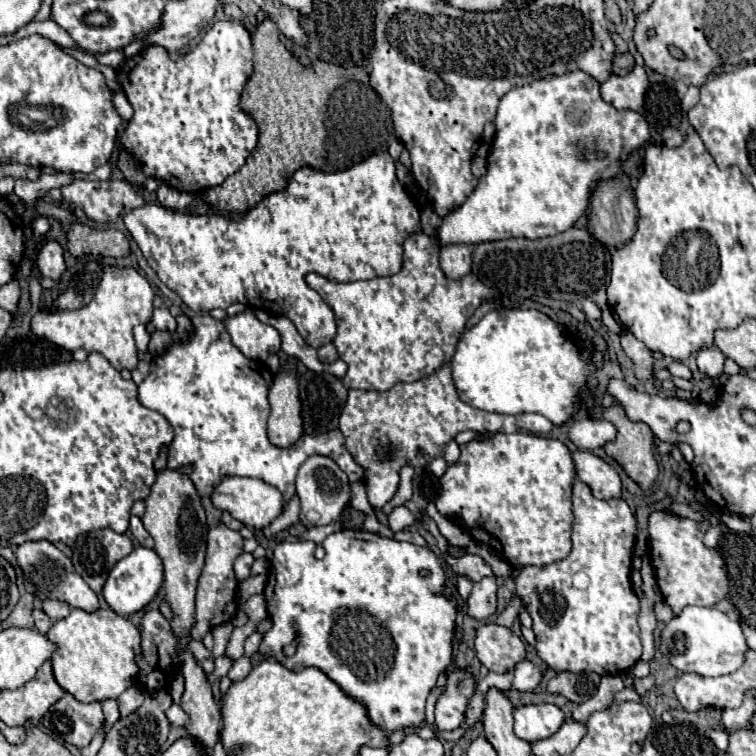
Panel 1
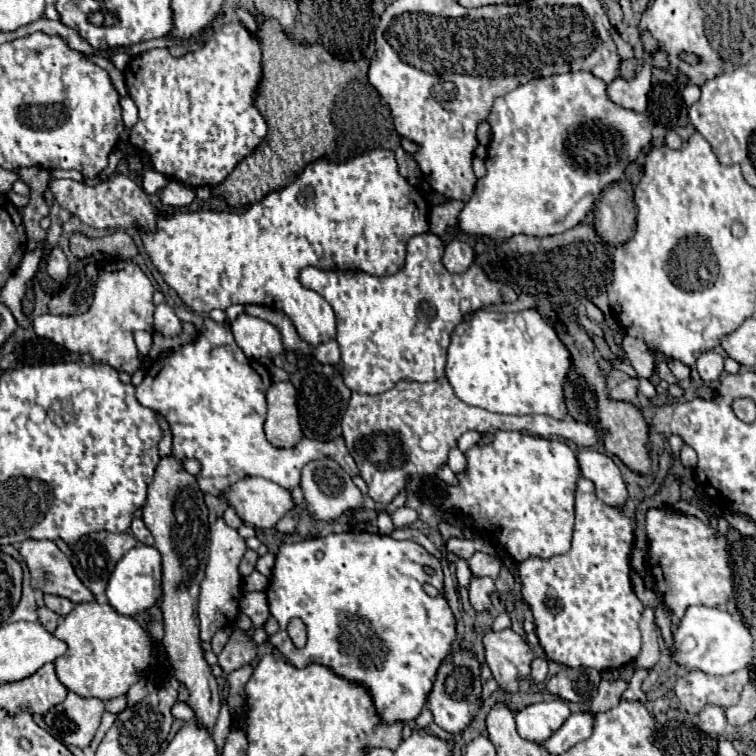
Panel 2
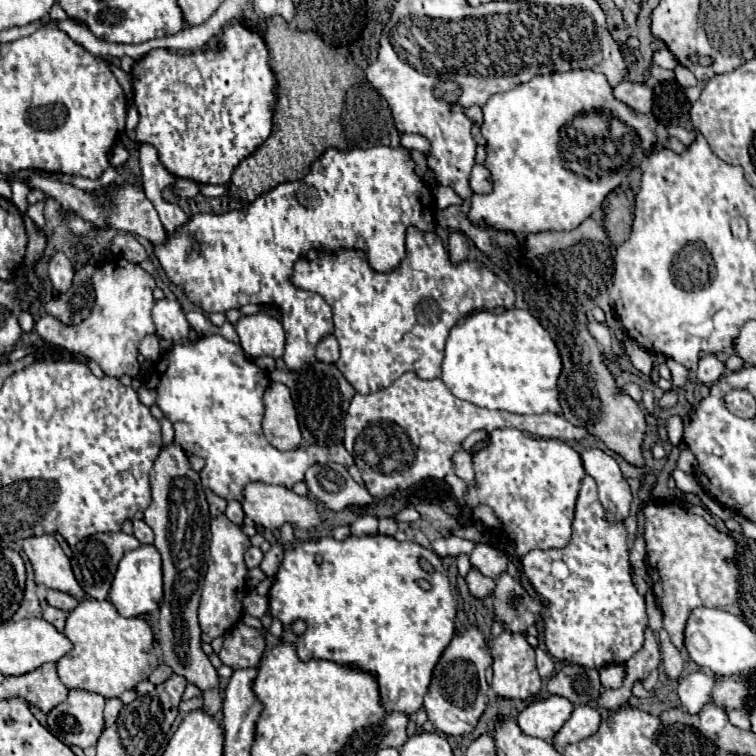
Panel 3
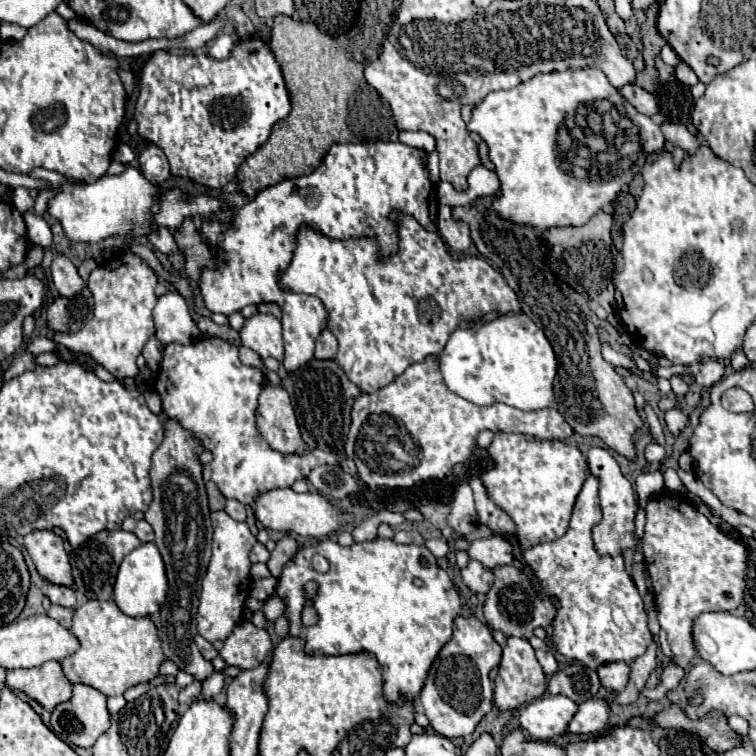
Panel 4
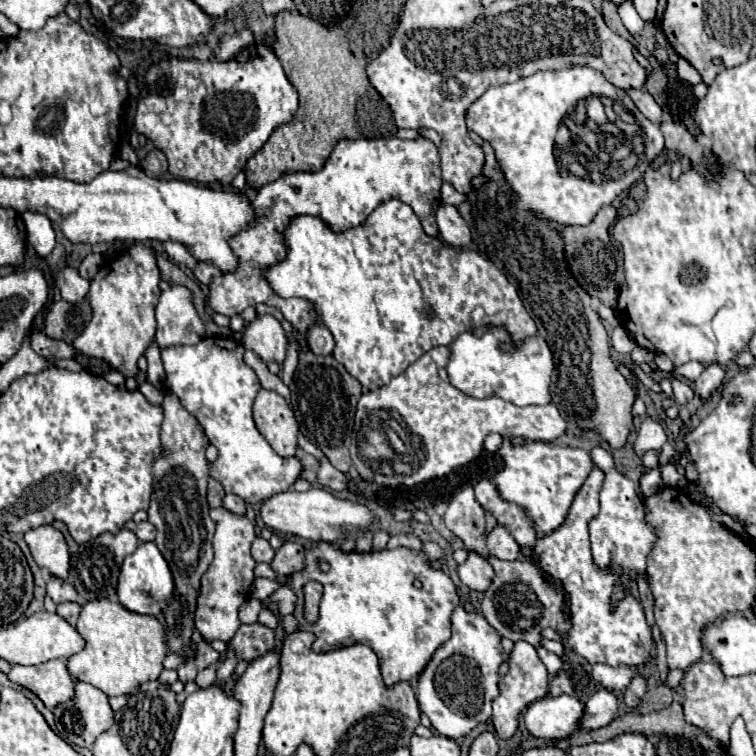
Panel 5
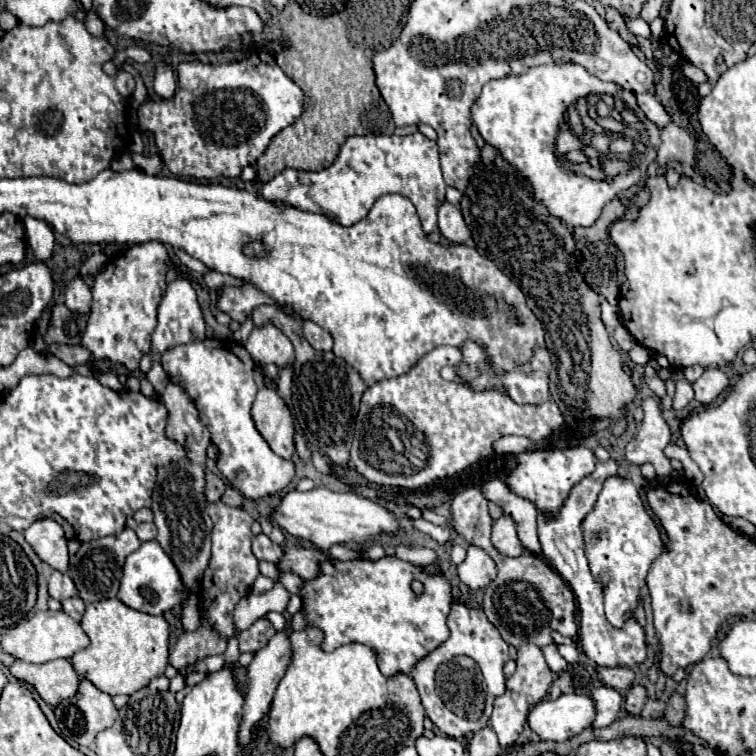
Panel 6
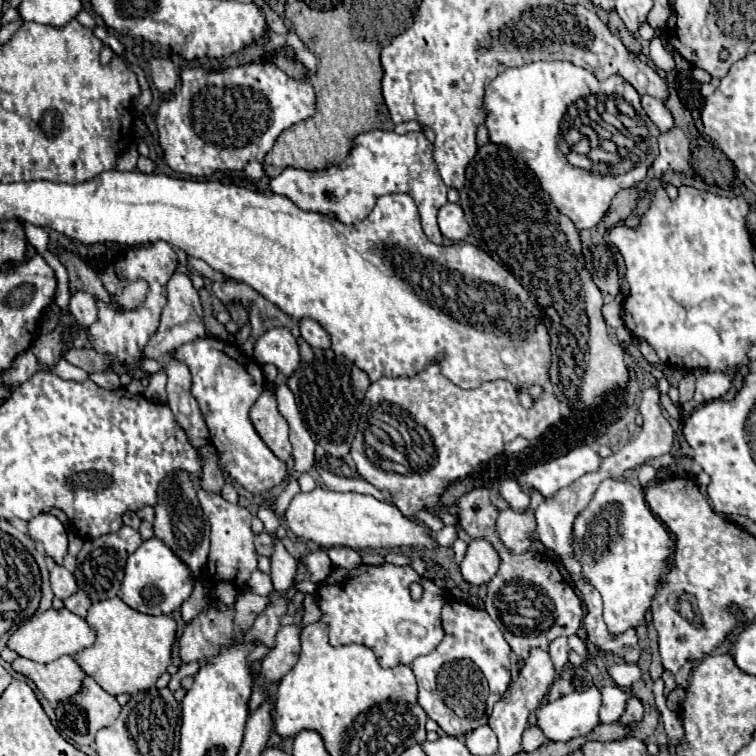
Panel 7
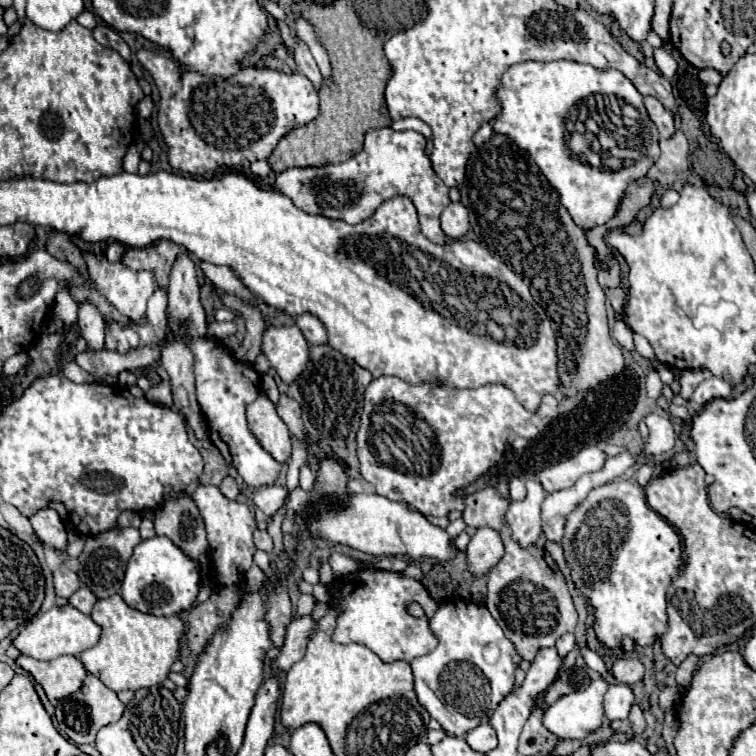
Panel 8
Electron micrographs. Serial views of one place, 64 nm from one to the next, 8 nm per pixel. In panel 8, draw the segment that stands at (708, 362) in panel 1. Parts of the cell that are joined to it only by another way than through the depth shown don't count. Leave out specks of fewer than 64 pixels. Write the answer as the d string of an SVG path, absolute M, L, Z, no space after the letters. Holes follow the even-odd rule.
M712 376L712 378L704 380L704 382L694 390L692 400L694 400L696 404L706 406L708 402L712 402L712 400L716 400L716 398L726 398L726 400L728 400L730 396L732 396L732 384L726 382L726 380L722 380L722 378Z

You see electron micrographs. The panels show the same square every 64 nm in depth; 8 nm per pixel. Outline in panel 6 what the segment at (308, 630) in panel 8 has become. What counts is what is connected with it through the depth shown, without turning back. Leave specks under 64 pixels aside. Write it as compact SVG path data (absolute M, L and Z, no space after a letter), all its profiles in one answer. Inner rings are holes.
M284 630L276 632L272 636L272 640L262 650L256 652L252 664L248 666L248 692L246 692L246 700L244 700L244 712L242 712L244 720L240 726L240 744L242 746L246 746L252 740L254 726L264 718L264 714L268 714L276 686L282 680L290 662L292 662L292 648L288 648L288 634Z

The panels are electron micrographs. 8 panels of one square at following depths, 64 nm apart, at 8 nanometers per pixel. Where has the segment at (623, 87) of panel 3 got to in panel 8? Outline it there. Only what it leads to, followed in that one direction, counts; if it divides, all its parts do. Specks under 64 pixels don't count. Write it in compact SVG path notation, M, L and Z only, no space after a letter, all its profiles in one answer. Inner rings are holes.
M650 96L644 98L644 106L646 106L648 114L650 114L650 120L656 124L660 136L670 138L674 134L674 118L672 118L672 114L656 98L650 98Z

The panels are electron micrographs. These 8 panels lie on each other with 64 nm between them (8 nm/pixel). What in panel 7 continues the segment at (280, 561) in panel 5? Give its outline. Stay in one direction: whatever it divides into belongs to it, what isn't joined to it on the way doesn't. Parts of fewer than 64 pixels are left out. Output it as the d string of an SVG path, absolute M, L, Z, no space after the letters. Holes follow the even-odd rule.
M322 550L308 554L308 558L306 558L302 564L310 570L312 580L318 582L318 584L322 584L322 582L328 578L328 574L332 572L332 562L330 562L328 554L322 552Z

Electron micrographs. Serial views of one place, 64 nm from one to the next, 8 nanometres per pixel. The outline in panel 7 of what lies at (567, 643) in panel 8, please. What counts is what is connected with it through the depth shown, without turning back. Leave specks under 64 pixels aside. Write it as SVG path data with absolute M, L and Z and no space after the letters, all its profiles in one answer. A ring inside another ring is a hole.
M566 636L556 638L556 640L550 644L550 654L552 654L552 660L554 660L554 664L556 664L556 670L562 670L564 664L568 662L568 654L570 654L568 638L566 638Z

